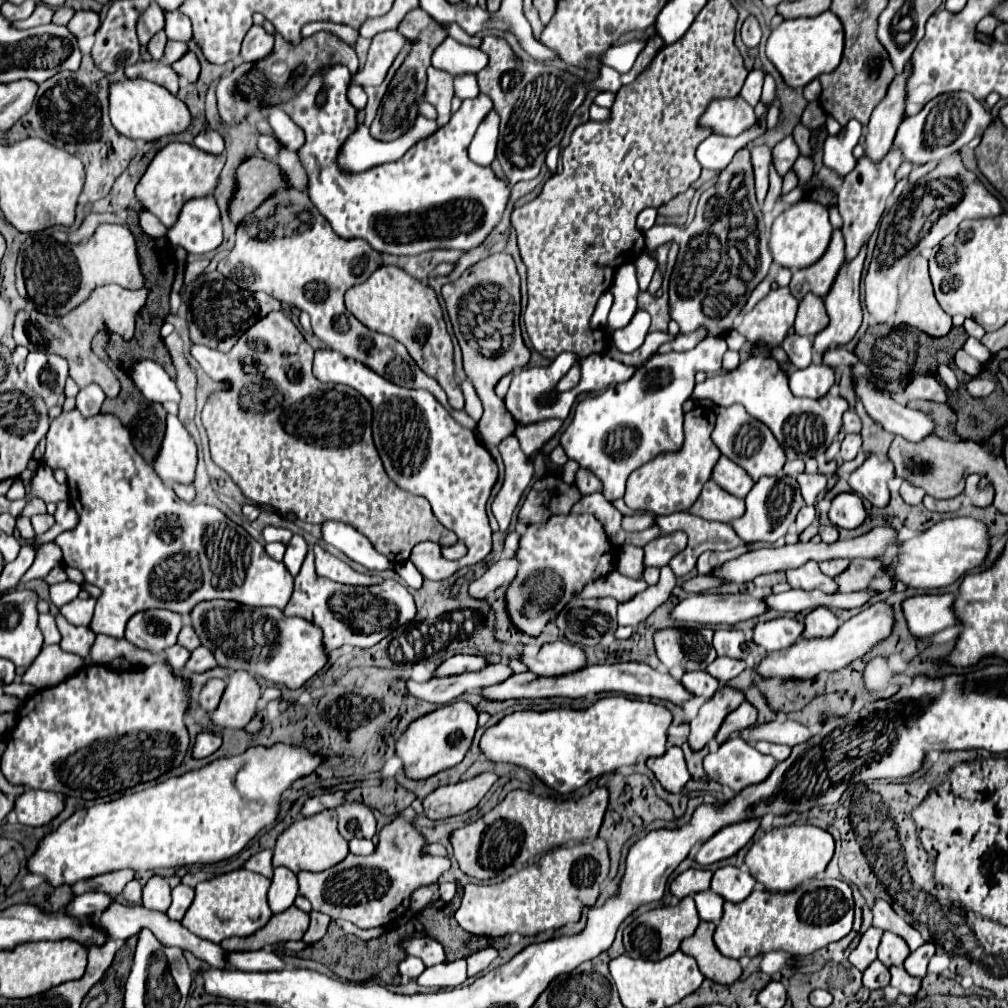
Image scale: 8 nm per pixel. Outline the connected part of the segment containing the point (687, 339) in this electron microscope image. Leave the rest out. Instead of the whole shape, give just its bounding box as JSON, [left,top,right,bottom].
[655,329,705,355]

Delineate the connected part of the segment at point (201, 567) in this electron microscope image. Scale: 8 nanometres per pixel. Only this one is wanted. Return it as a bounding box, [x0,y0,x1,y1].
[43,409,293,637]

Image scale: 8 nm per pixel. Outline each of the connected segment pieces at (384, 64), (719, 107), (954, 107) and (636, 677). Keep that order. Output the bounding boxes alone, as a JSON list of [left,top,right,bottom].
[[351,31,411,87],[699,99,755,137],[893,93,991,165],[481,663,691,705]]

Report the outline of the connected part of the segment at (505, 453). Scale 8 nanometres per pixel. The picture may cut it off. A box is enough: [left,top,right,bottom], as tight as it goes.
[493,435,533,531]

